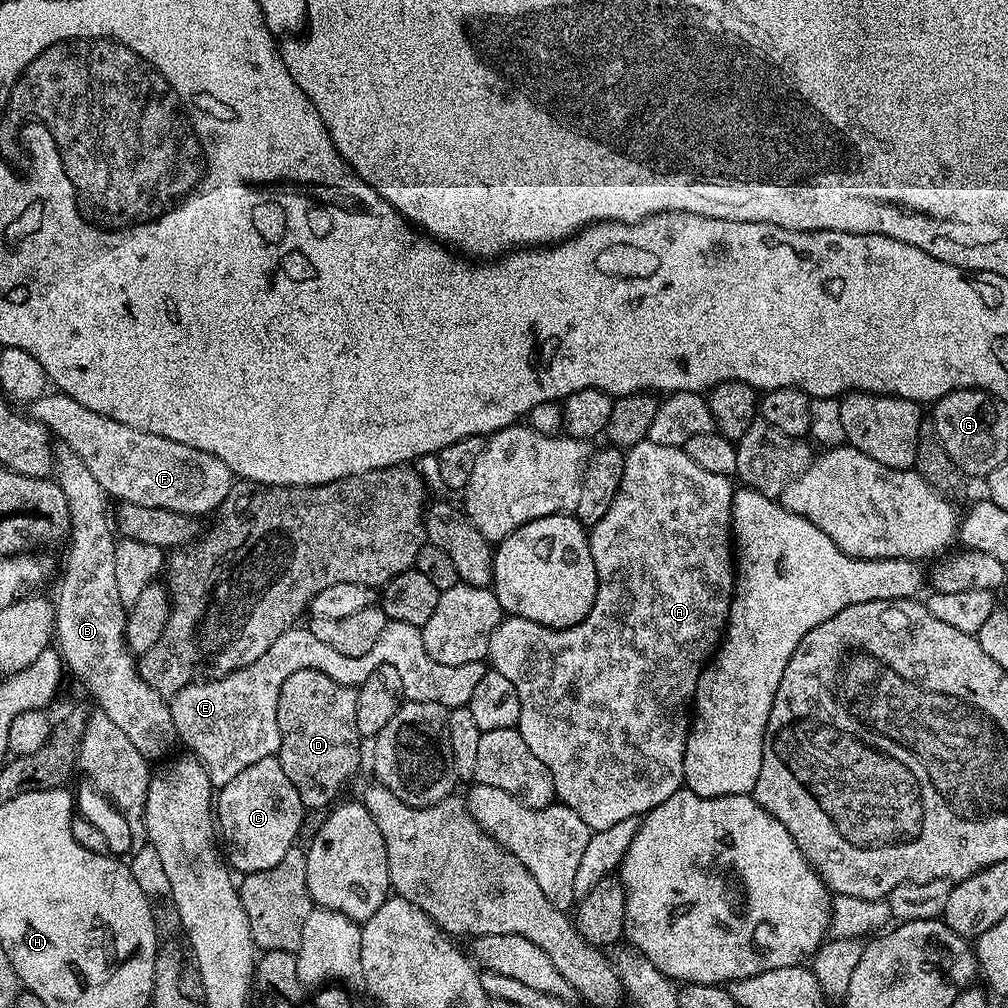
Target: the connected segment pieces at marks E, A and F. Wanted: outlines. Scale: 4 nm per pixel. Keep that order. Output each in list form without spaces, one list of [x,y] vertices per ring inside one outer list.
[[[290,627],[278,638],[274,638],[274,646],[270,646],[270,650],[266,650],[266,654],[262,654],[262,658],[258,658],[250,666],[239,668],[229,676],[208,678],[203,682],[188,684],[182,691],[171,697],[170,707],[179,743],[181,745],[184,743],[192,751],[189,753],[204,765],[213,786],[223,786],[226,782],[238,778],[242,770],[254,766],[254,762],[262,762],[279,753],[278,694],[286,678],[290,678],[290,674],[303,668],[313,668],[326,674],[334,682],[349,686],[359,686],[362,682],[366,682],[366,678],[370,678],[374,667],[371,655],[343,656],[338,654],[338,650],[326,646],[326,642],[318,642],[318,638],[314,638],[311,627],[300,627]]]
[[[647,439],[638,442],[634,447],[624,452],[624,473],[620,479],[616,497],[613,498],[612,504],[606,510],[606,514],[596,524],[591,525],[590,528],[588,538],[590,542],[590,554],[594,558],[596,572],[600,575],[600,585],[596,591],[594,606],[590,610],[590,614],[586,614],[586,618],[582,623],[575,624],[569,628],[547,628],[541,624],[530,622],[521,616],[505,615],[500,623],[496,625],[496,629],[490,634],[487,659],[489,661],[492,660],[491,667],[497,672],[506,674],[506,678],[510,678],[510,682],[514,682],[514,690],[518,690],[518,702],[522,702],[522,714],[520,715],[518,727],[522,738],[526,742],[526,746],[530,746],[534,758],[538,758],[538,762],[542,762],[546,766],[546,770],[550,770],[552,781],[556,787],[556,800],[559,803],[565,804],[570,810],[574,810],[574,814],[578,814],[578,818],[582,818],[582,822],[586,822],[586,826],[592,829],[593,832],[607,830],[608,827],[614,826],[618,822],[626,822],[627,820],[636,820],[643,817],[644,813],[650,811],[654,806],[666,802],[666,798],[670,798],[670,794],[674,794],[684,784],[684,751],[686,750],[688,729],[690,727],[690,705],[693,703],[696,694],[698,678],[709,661],[713,659],[714,653],[724,635],[724,630],[728,627],[728,611],[732,605],[732,594],[734,591],[734,541],[731,534],[734,484],[732,483],[733,481],[727,476],[710,474],[710,470],[702,470],[702,466],[698,466],[698,462],[693,462],[690,458],[686,458],[683,448],[658,446],[658,442],[650,442]]]
[[[59,390],[53,393],[53,396],[45,394],[29,403],[26,408],[27,415],[43,424],[57,441],[68,444],[70,450],[86,464],[90,473],[94,474],[103,492],[113,501],[138,502],[138,506],[158,506],[162,510],[174,510],[200,518],[203,517],[203,512],[215,513],[221,502],[228,497],[234,477],[226,462],[219,460],[214,453],[200,452],[189,444],[167,440],[158,434],[150,434],[134,426],[114,422],[114,418],[106,418],[102,414],[94,414],[94,410],[86,410],[82,402],[74,402],[74,398],[64,395]]]

